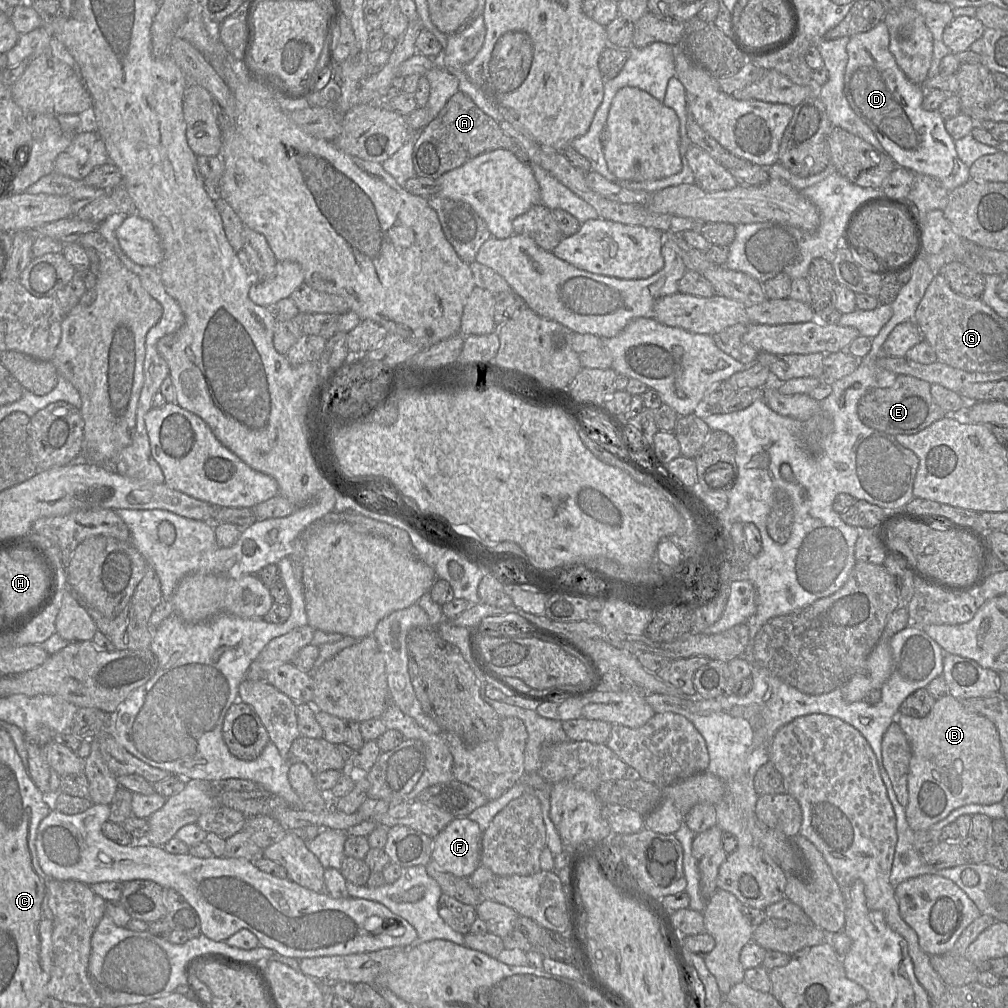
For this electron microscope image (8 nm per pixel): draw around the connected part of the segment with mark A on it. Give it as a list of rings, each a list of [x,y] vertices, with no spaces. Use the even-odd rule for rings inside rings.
[[[458,90],[415,142],[412,152],[414,172],[418,177],[438,179],[472,158],[497,149],[508,150],[520,161],[530,163],[522,146],[505,134],[499,123],[486,115],[468,95]]]

